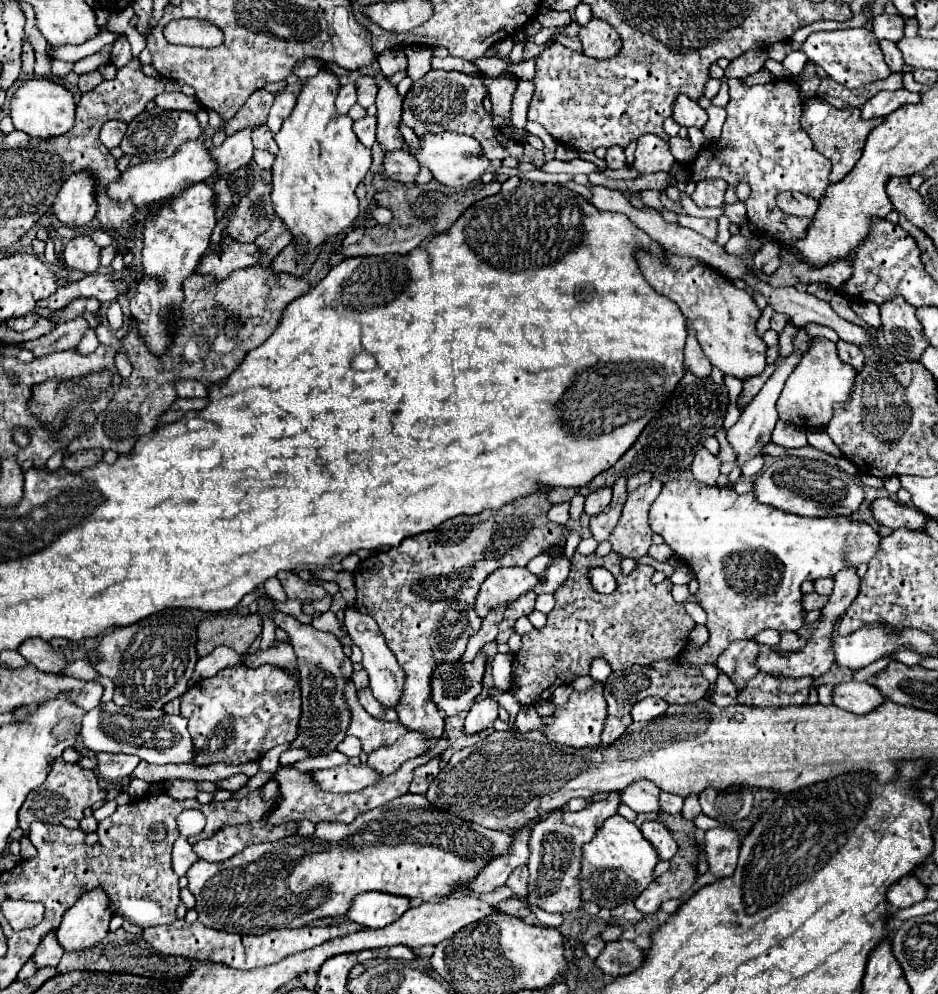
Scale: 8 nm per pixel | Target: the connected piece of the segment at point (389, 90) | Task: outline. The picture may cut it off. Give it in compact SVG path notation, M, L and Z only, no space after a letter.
M383 73L373 77L379 85L377 95L377 141L383 145L385 151L397 151L403 145L403 137L399 133L401 121L401 105L403 97L397 93L397 87L387 81Z

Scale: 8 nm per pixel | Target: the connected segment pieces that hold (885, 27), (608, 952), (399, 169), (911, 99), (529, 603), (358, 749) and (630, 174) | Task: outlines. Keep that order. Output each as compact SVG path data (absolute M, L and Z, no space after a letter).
M877 15L873 17L873 33L875 37L881 41L881 39L887 39L887 41L899 41L903 37L903 25L905 25L905 19L899 17L899 15Z
M613 941L607 943L601 955L595 959L597 967L613 977L633 973L643 963L643 951L635 947L631 941Z
M405 151L385 153L383 155L381 175L385 175L385 177L391 177L391 179L395 179L399 183L415 183L417 171L419 171L417 161Z
M899 89L899 91L881 91L877 93L873 99L869 99L863 109L861 109L861 117L863 119L873 119L873 117L887 117L889 113L893 113L895 109L909 105L909 103L919 103L921 95L919 93L911 93L907 89Z
M529 591L529 593L525 593L525 595L521 595L519 599L515 599L515 601L505 609L503 623L499 625L499 629L501 629L501 631L511 629L513 623L515 623L519 617L533 613L533 609L535 609L535 597L537 597L537 595L535 595L533 591Z
M347 736L338 746L337 750L348 757L359 756L362 752L361 742L353 736Z
M623 167L623 169L617 169L617 171L611 171L611 169L605 169L605 173L603 173L605 177L609 177L609 179L637 179L637 177L641 177L641 173L637 173L637 169L631 169L631 167Z

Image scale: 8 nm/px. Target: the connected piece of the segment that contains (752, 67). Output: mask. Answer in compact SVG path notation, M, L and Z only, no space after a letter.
M765 49L745 51L741 57L737 57L737 59L733 59L729 63L729 67L725 69L725 77L729 77L729 79L745 79L745 77L757 73L759 69L763 69L765 59L767 59Z

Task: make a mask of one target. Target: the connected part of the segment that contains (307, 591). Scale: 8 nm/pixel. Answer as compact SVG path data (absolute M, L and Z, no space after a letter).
M285 571L285 573L279 573L277 579L281 581L285 593L289 599L301 599L301 601L313 601L313 599L321 599L326 591L321 585L313 585L313 583L307 583L303 581L301 577Z

